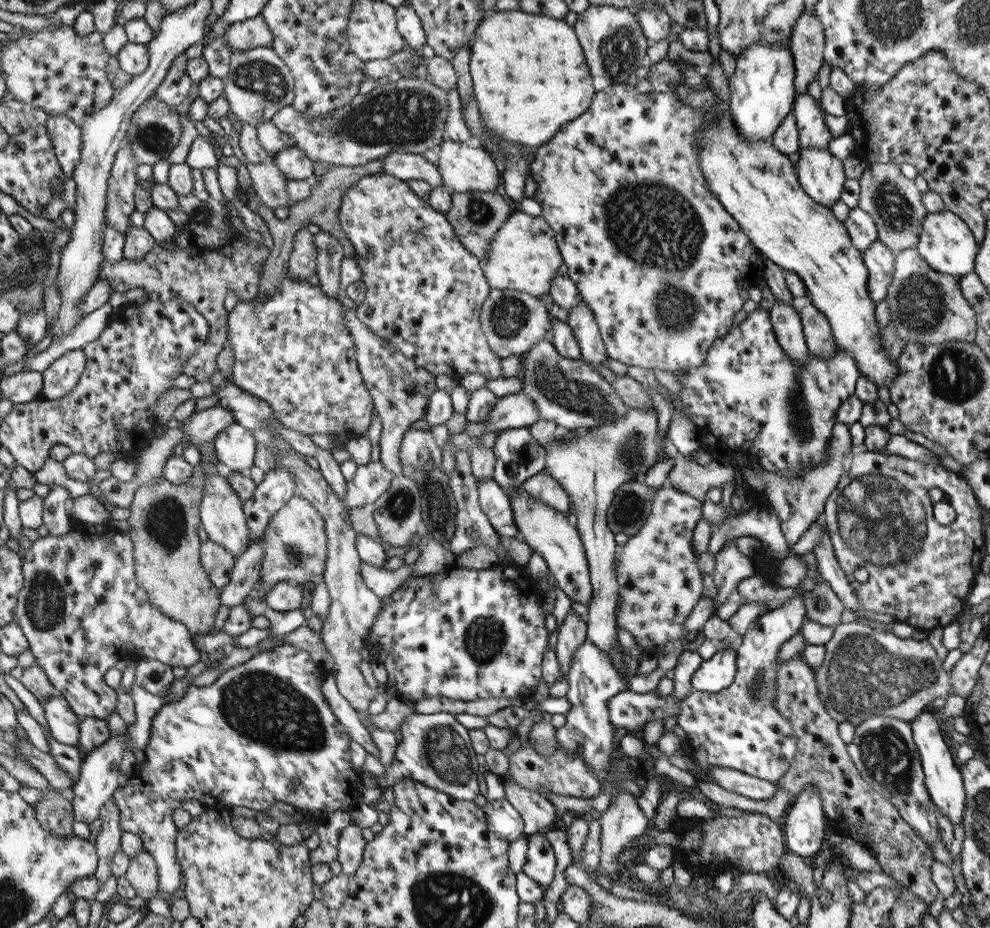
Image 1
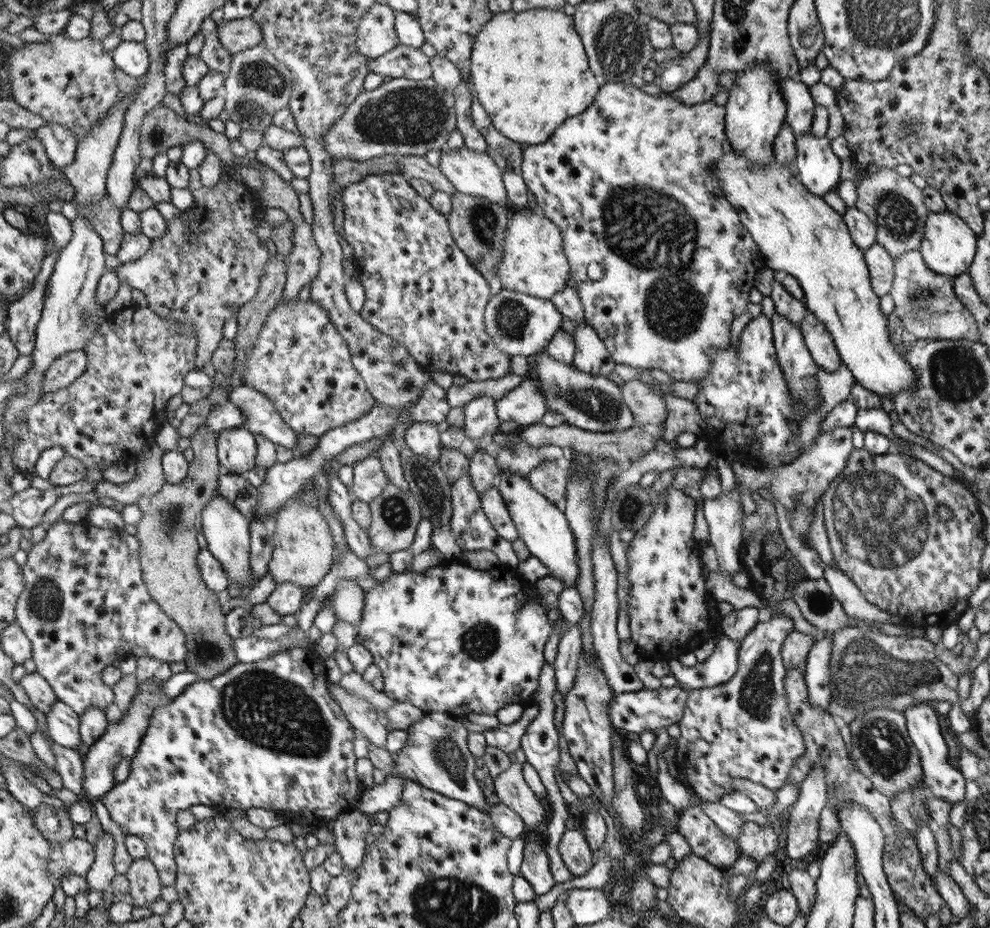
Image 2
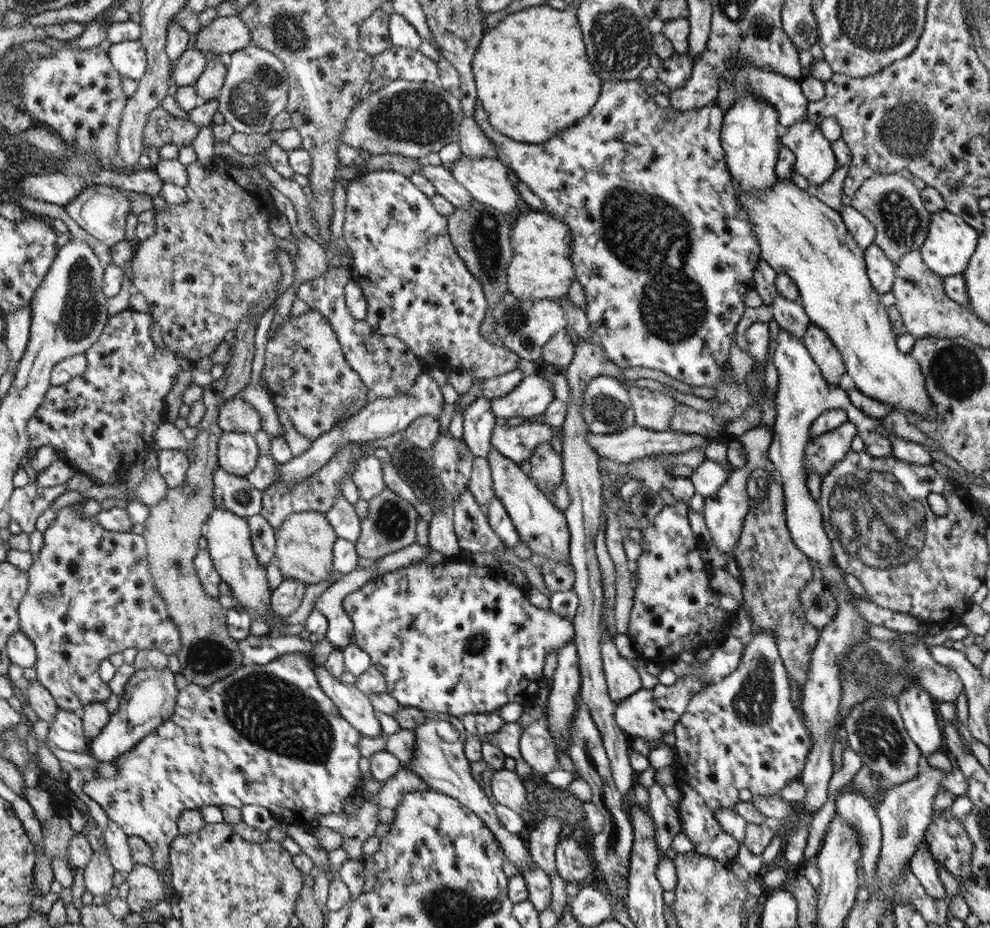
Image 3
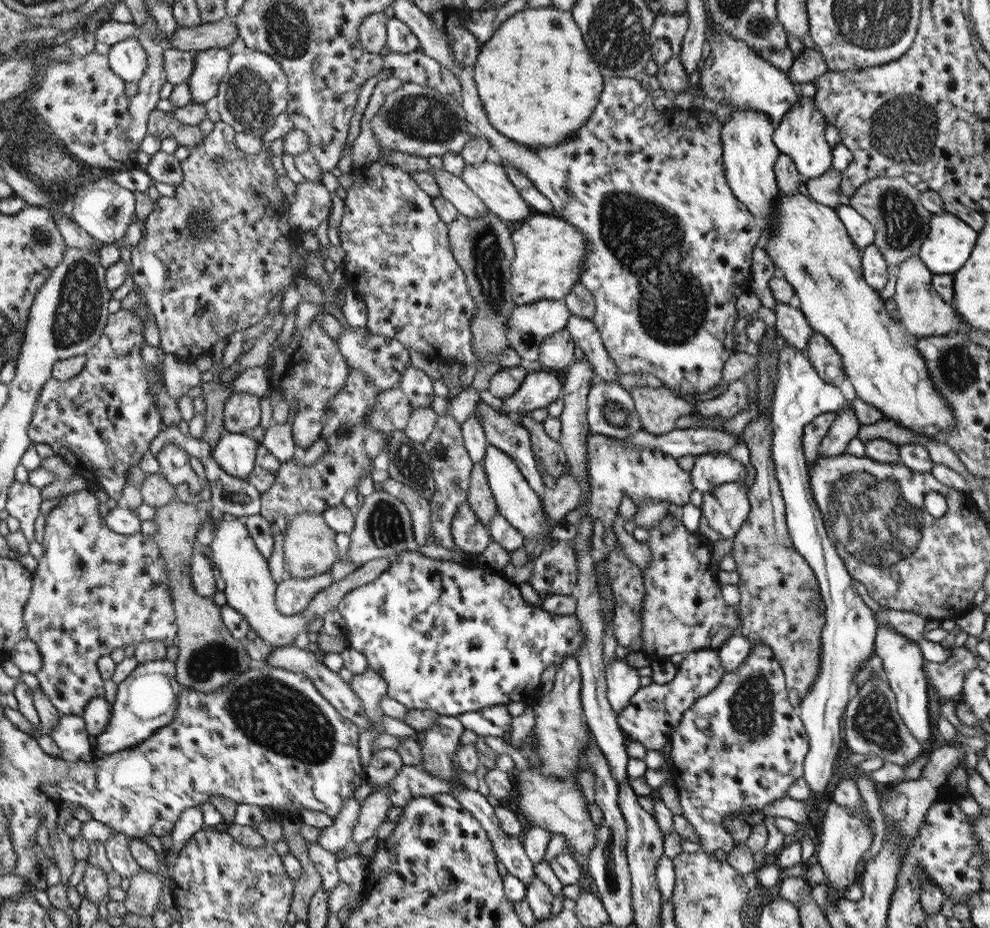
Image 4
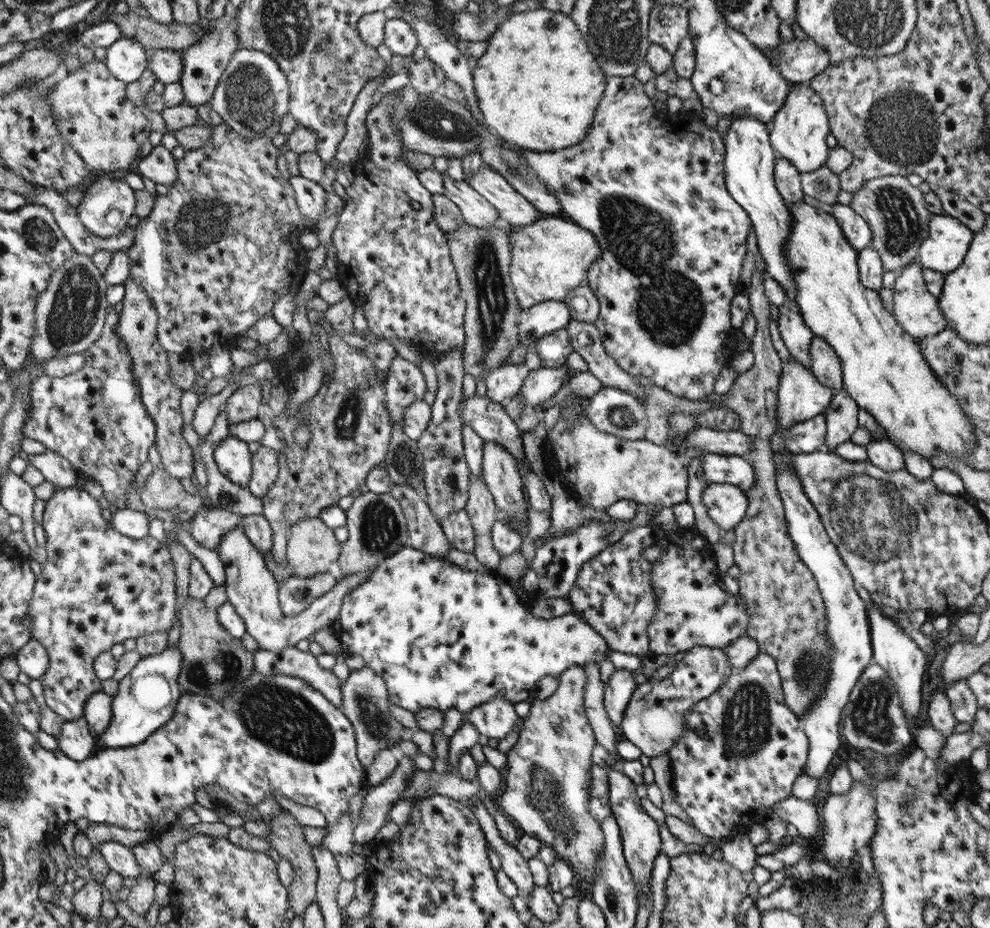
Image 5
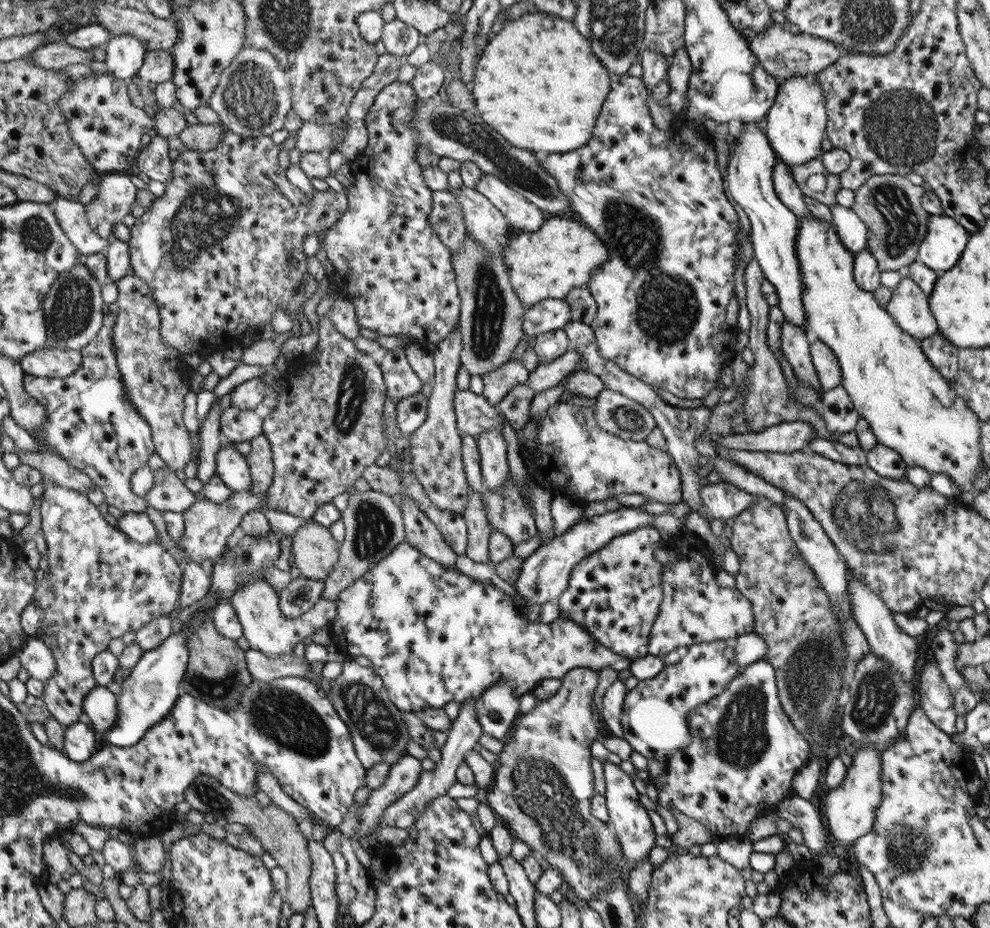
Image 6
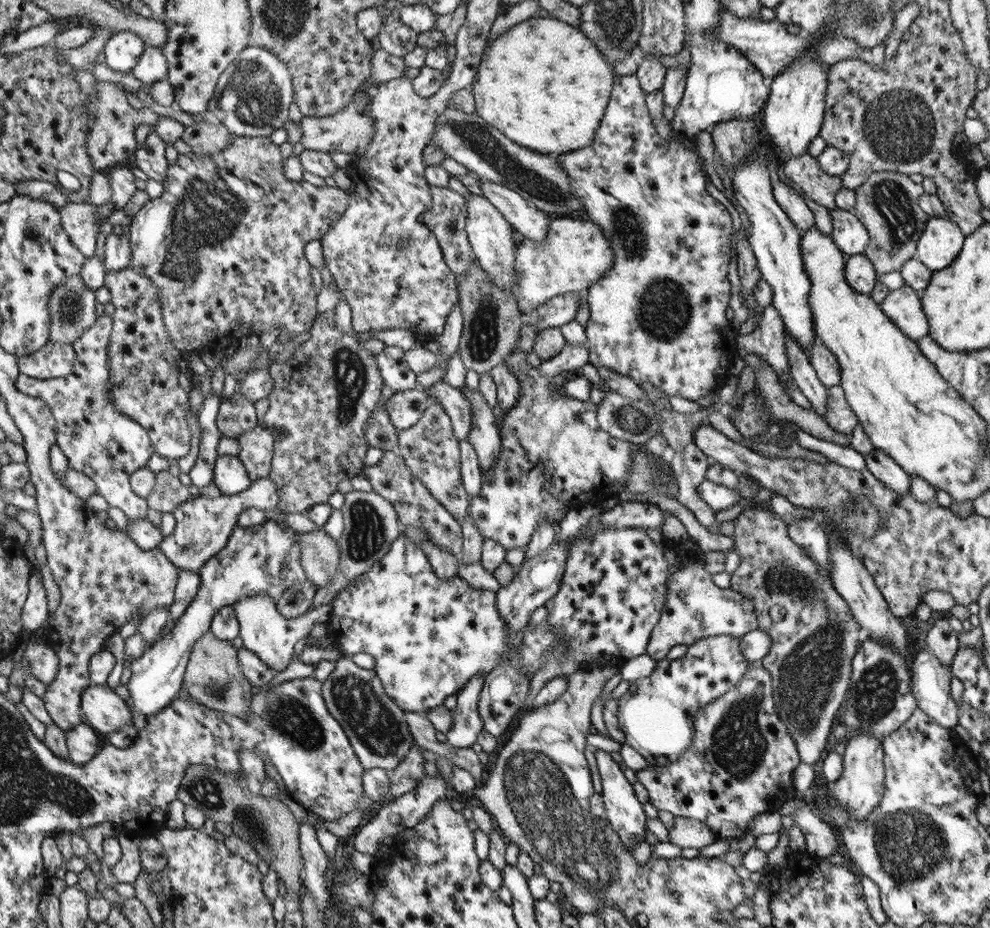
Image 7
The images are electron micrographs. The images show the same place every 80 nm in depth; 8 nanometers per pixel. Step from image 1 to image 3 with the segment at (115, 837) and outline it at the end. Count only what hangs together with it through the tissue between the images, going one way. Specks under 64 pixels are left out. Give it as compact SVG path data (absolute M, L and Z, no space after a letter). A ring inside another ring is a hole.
M106 849L94 853L92 860L88 862L88 866L84 869L84 886L85 890L91 892L93 896L98 894L106 895L114 886L114 873L116 870L110 863L110 856Z

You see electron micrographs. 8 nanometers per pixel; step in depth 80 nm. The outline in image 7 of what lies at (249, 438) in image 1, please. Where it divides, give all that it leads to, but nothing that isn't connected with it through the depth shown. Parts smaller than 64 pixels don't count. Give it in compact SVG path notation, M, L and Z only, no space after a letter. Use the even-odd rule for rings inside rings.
M218 456L213 483L220 489L222 495L246 491L252 482L254 481L247 472L247 466L244 466L238 456Z

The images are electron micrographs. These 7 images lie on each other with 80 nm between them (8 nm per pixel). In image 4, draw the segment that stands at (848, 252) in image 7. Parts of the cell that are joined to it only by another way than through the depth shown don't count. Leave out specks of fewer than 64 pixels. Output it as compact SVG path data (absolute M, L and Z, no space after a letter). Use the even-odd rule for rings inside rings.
M838 203L834 206L834 209L858 249L863 250L873 244L875 230L866 218L850 205L841 205Z

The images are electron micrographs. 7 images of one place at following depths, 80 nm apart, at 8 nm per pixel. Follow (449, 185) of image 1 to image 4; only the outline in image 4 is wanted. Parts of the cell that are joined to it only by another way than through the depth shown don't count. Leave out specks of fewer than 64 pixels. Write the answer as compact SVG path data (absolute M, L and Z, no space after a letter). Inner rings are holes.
M484 161L480 165L465 164L460 178L483 200L486 207L494 214L497 214L504 222L513 226L531 218L530 207L523 199L523 195L518 191L510 177L507 175L503 164L495 164Z

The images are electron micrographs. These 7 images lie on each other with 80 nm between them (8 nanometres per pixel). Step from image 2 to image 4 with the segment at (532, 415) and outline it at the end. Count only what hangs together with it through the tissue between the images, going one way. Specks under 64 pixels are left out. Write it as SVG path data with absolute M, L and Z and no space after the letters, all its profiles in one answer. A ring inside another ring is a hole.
M531 371L520 384L517 393L508 399L494 397L489 390L480 392L481 401L494 410L513 416L519 412L531 412L537 408L548 407L561 396L563 386L562 371Z

